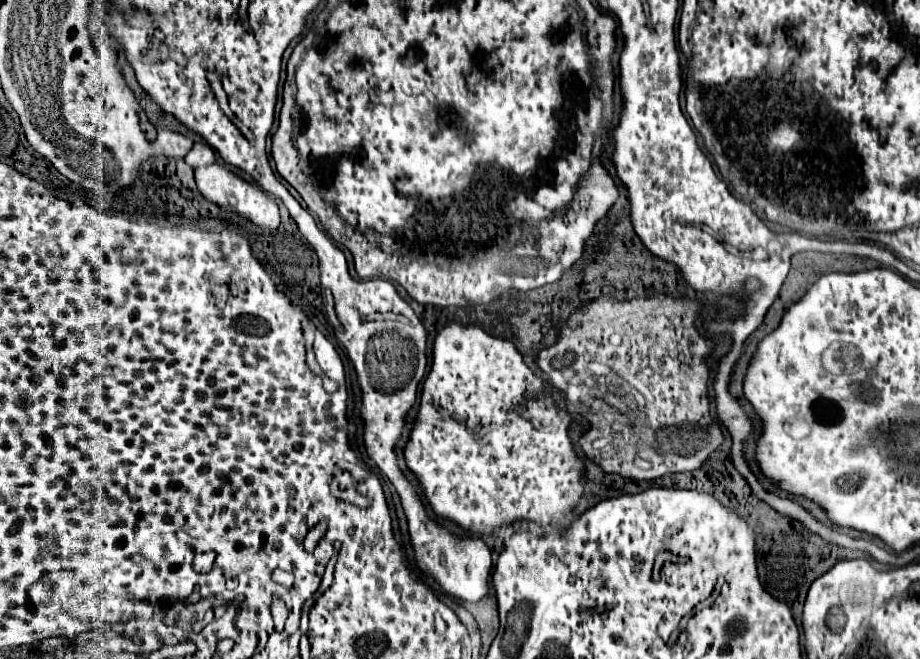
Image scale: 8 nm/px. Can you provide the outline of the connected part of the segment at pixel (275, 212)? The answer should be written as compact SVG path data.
M213 163L213 165L207 165L207 167L199 167L195 171L195 181L197 181L199 193L209 203L225 207L225 209L249 219L251 223L255 223L259 227L265 227L265 229L271 229L271 231L279 227L279 207L277 207L277 203L263 189L245 183L241 177L231 173L227 167L219 165L219 163Z

